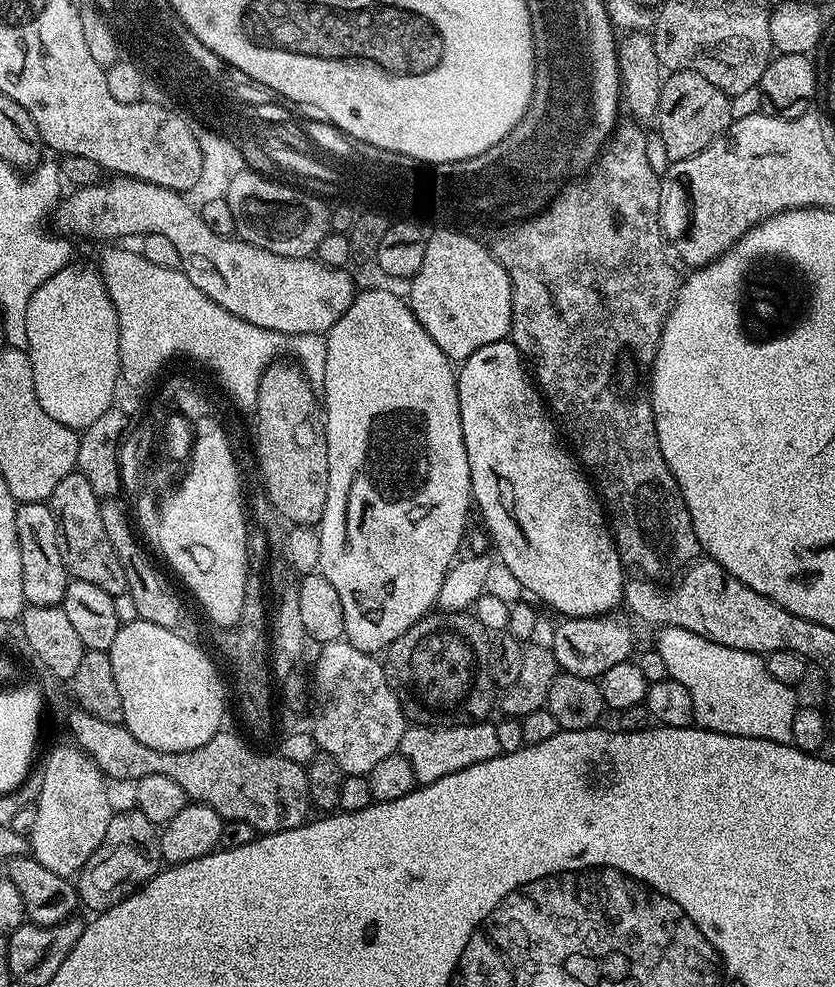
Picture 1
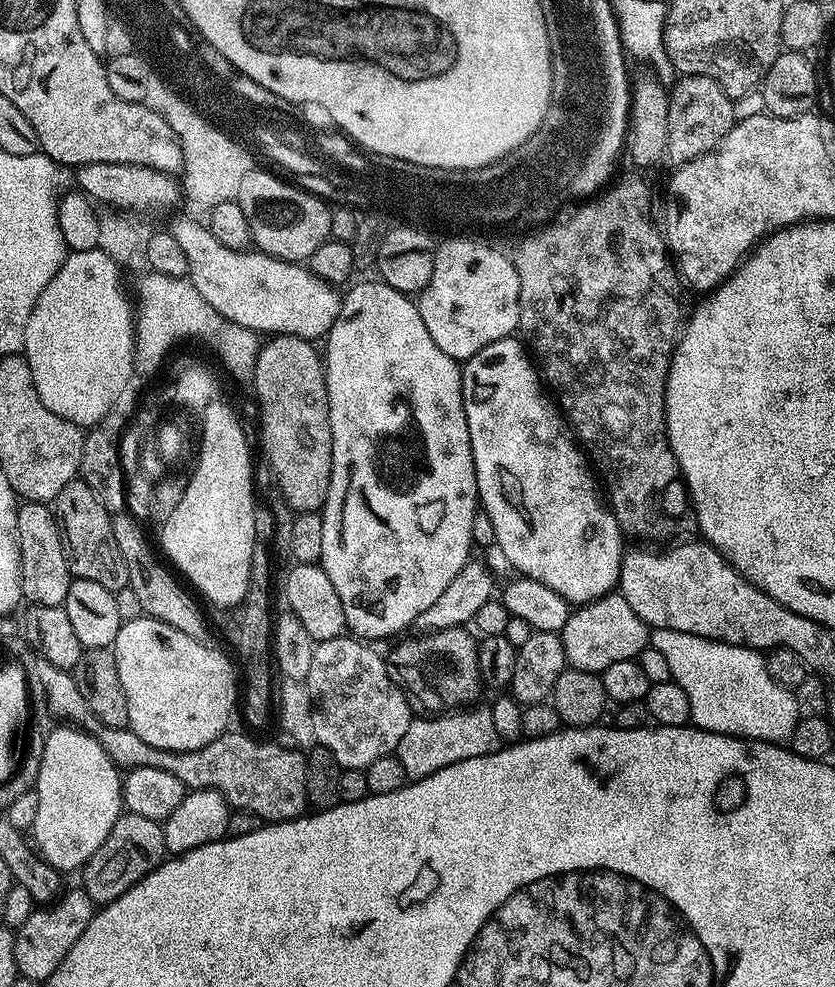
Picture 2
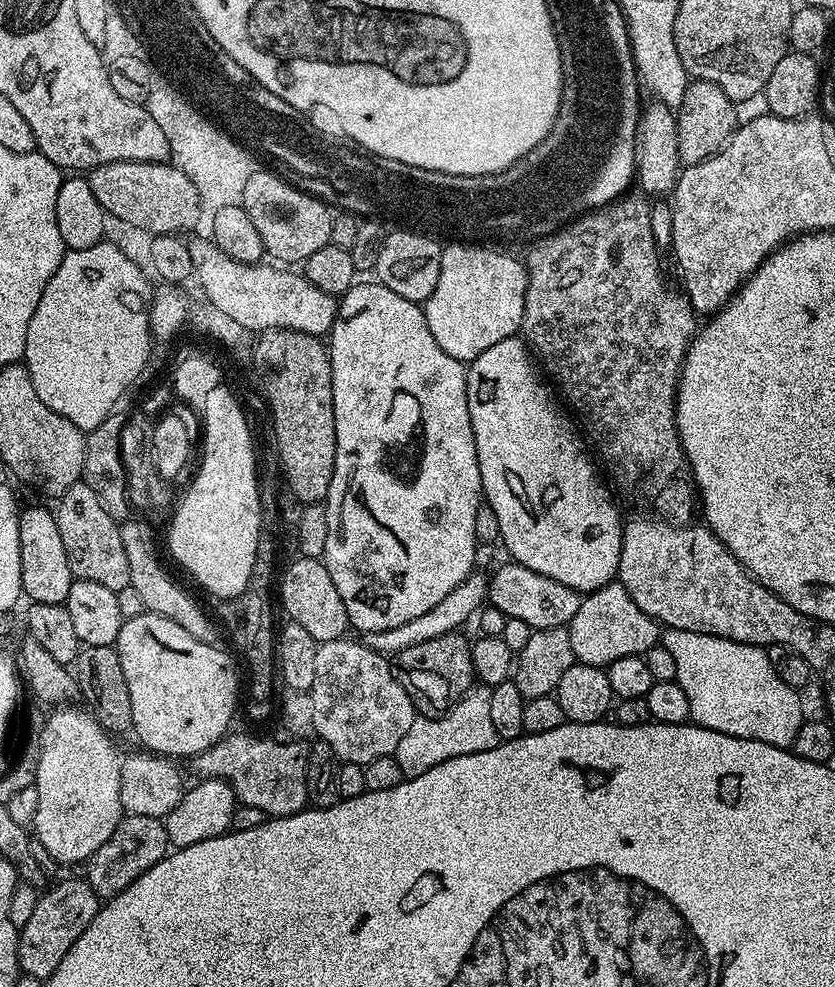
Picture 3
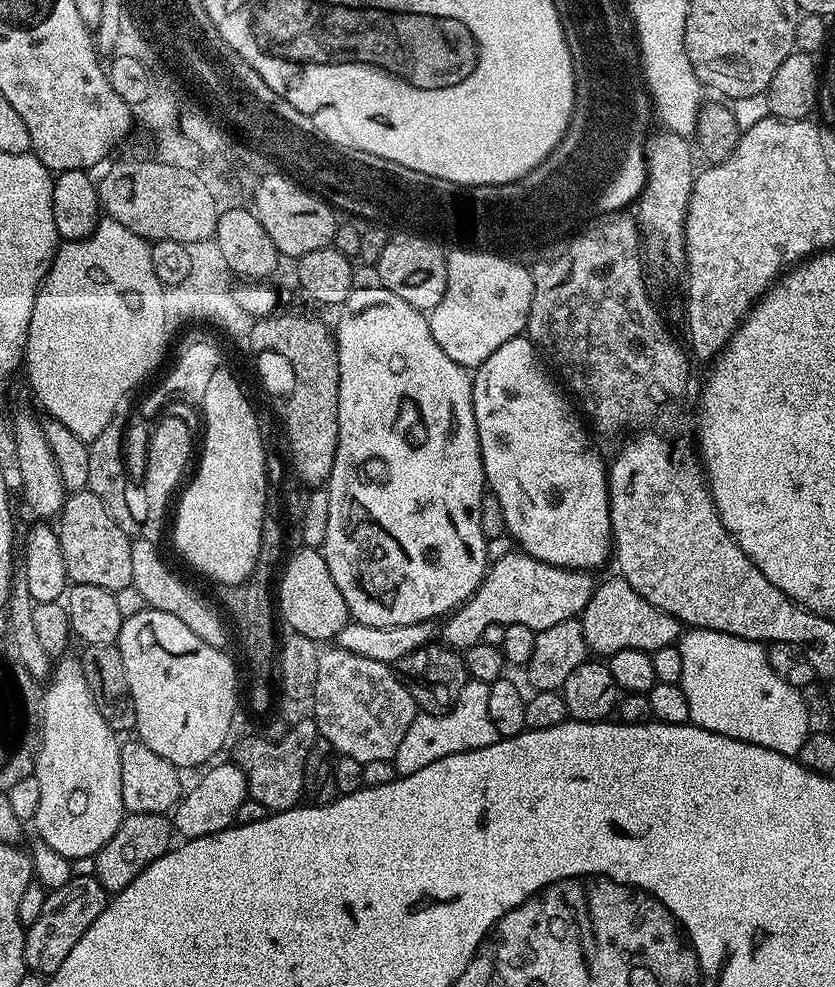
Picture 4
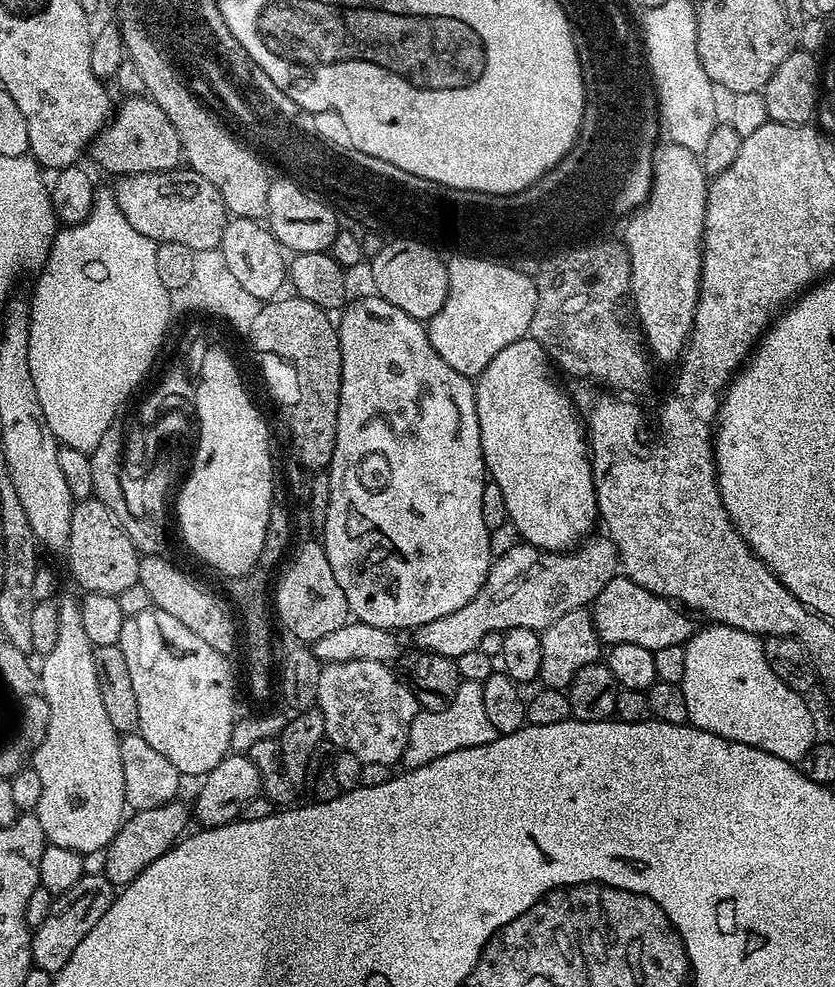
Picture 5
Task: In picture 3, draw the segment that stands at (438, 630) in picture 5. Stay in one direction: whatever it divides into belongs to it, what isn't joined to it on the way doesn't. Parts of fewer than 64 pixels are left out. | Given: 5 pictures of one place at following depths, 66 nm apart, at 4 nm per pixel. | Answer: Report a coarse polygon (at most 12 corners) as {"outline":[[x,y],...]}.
{"outline":[[515,562],[490,576],[487,603],[532,629],[562,628],[581,593]]}

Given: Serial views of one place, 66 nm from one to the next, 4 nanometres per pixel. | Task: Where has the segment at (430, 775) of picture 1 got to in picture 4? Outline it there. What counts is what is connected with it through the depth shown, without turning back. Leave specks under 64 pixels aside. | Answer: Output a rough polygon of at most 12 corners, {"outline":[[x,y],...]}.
{"outline":[[486,682],[447,712],[421,711],[394,757],[397,776],[498,739]]}

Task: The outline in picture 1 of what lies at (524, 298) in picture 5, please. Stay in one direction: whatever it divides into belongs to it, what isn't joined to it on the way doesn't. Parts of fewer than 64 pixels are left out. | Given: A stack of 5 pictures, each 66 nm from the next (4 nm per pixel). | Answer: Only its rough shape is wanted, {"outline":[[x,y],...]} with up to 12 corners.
{"outline":[[436,230],[410,307],[453,362],[512,331],[508,272]]}

